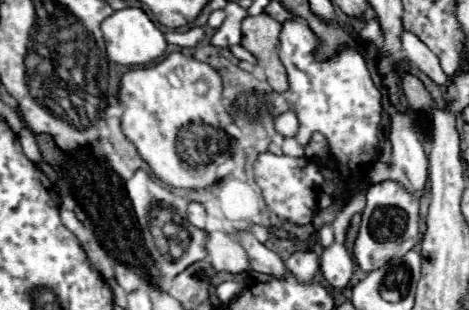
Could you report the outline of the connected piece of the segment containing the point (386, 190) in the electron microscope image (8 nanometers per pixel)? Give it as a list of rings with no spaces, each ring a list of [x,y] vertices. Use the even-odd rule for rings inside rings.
[[[382,182],[374,184],[366,192],[368,204],[362,212],[362,226],[358,232],[358,238],[354,242],[354,256],[358,260],[358,266],[364,272],[372,272],[392,258],[404,256],[408,250],[414,248],[414,244],[420,238],[418,232],[418,198],[410,196],[400,184],[394,182]]]

